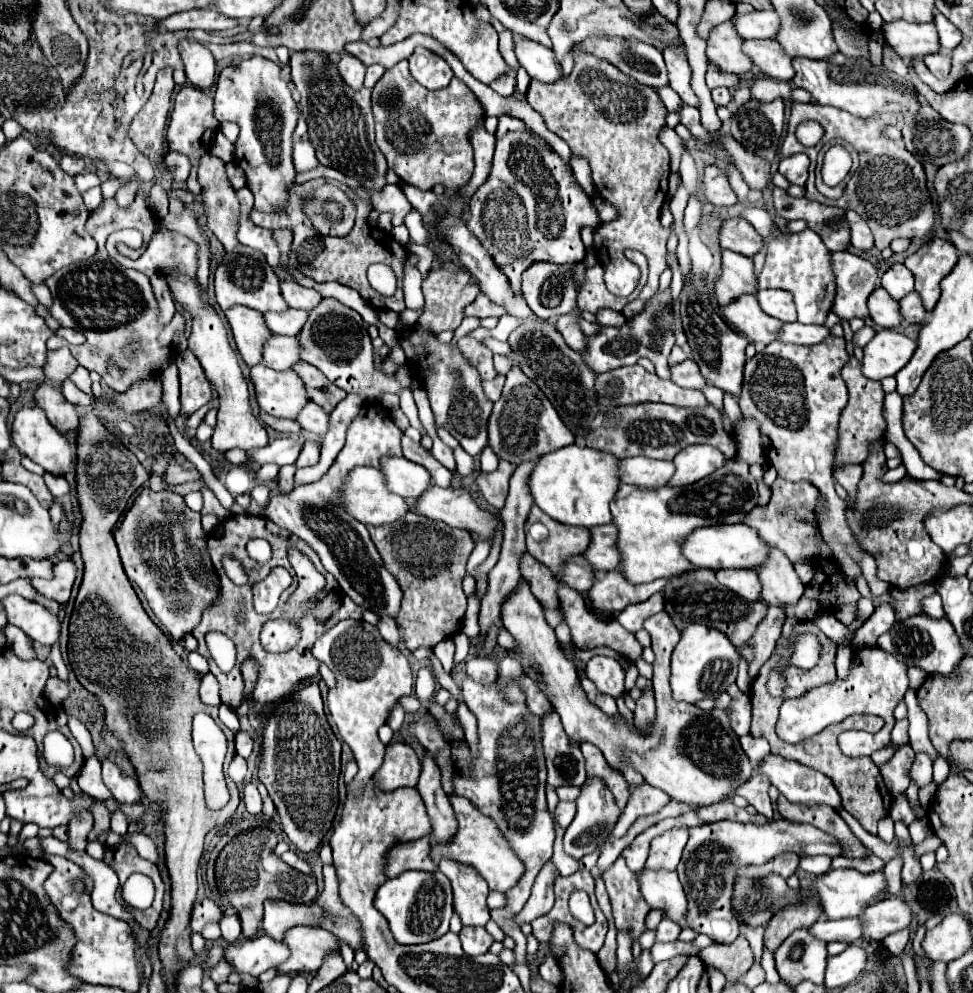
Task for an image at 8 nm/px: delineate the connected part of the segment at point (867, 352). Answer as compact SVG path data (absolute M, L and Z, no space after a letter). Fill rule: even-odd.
M880 330L864 348L862 372L870 380L882 380L902 370L916 350L916 342L898 330Z

